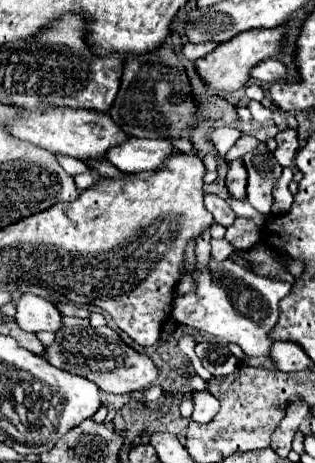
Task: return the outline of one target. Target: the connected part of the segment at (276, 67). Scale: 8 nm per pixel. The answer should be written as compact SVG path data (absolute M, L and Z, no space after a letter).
M268 58L262 60L260 64L256 64L256 68L252 68L252 80L258 82L282 82L286 80L286 68L284 64Z

